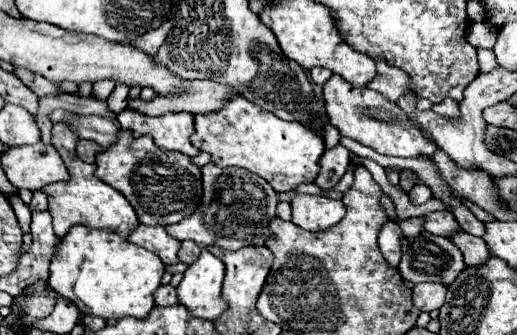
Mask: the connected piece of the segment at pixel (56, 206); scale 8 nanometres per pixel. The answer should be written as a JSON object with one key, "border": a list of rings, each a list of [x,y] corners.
{"border":[[[54,124],[54,128],[56,130],[52,132],[52,146],[60,152],[72,176],[68,182],[56,182],[56,184],[44,186],[44,192],[48,194],[48,212],[52,214],[56,236],[64,238],[72,226],[84,224],[88,228],[106,228],[106,230],[116,232],[122,238],[128,238],[130,232],[134,232],[136,226],[140,224],[132,204],[128,204],[128,200],[120,192],[116,192],[114,188],[110,188],[108,184],[104,184],[102,180],[94,176],[94,170],[96,170],[94,164],[86,164],[74,156],[74,144],[78,136],[72,132],[70,126]]]}

